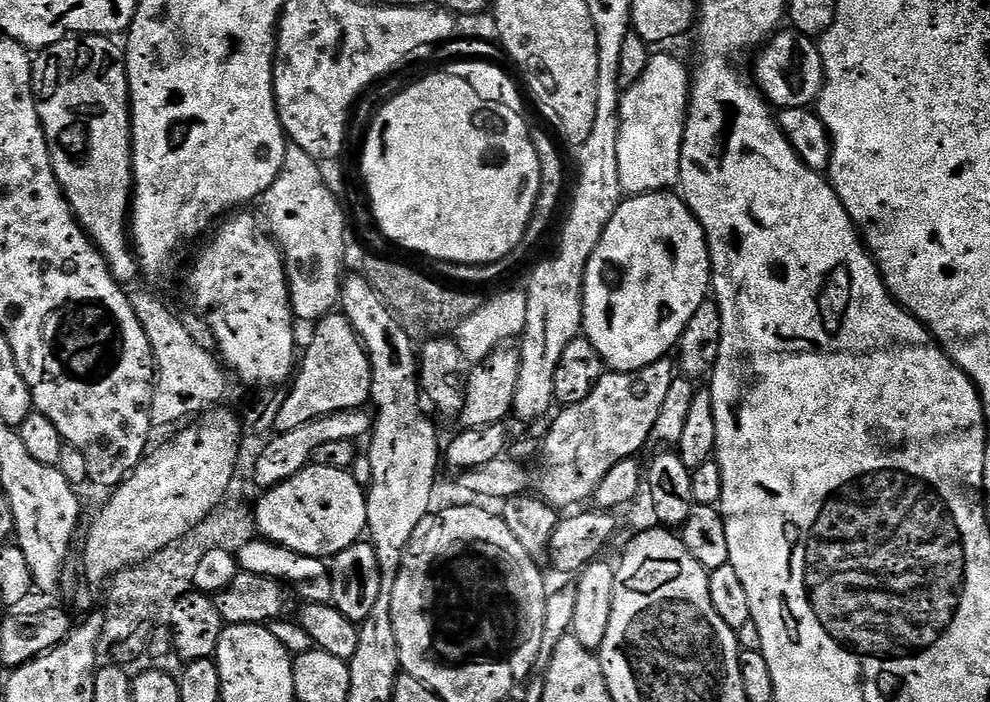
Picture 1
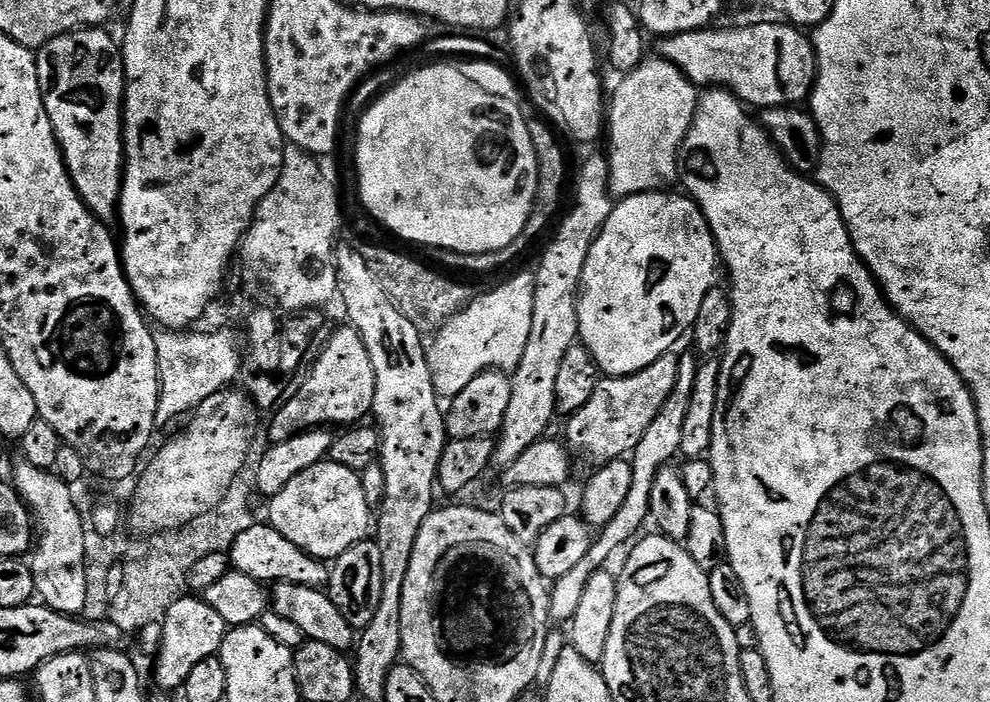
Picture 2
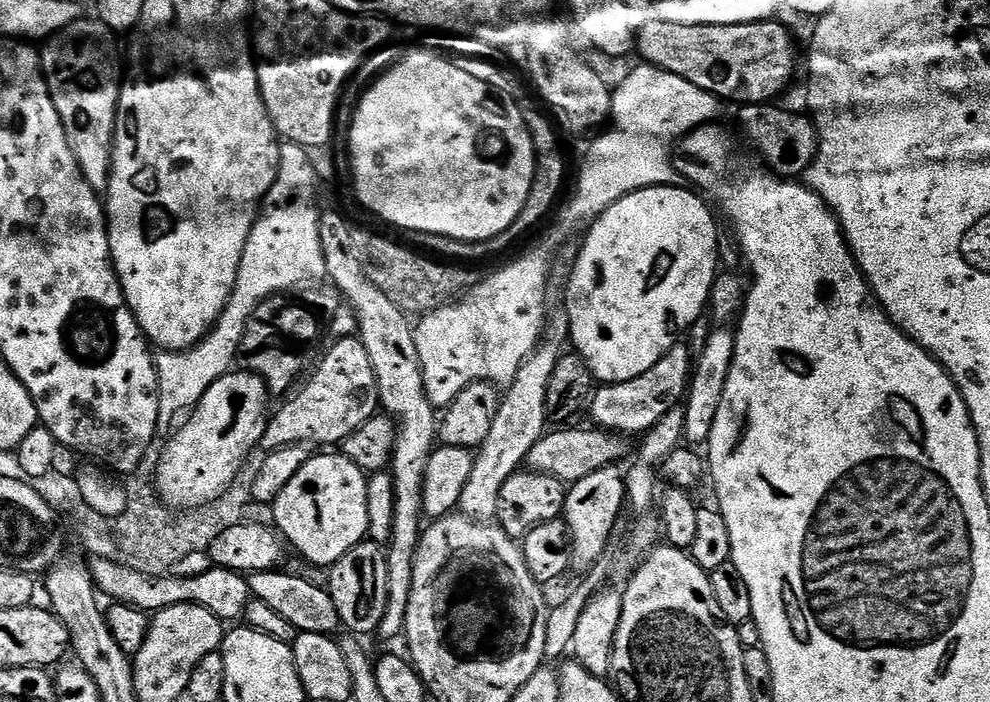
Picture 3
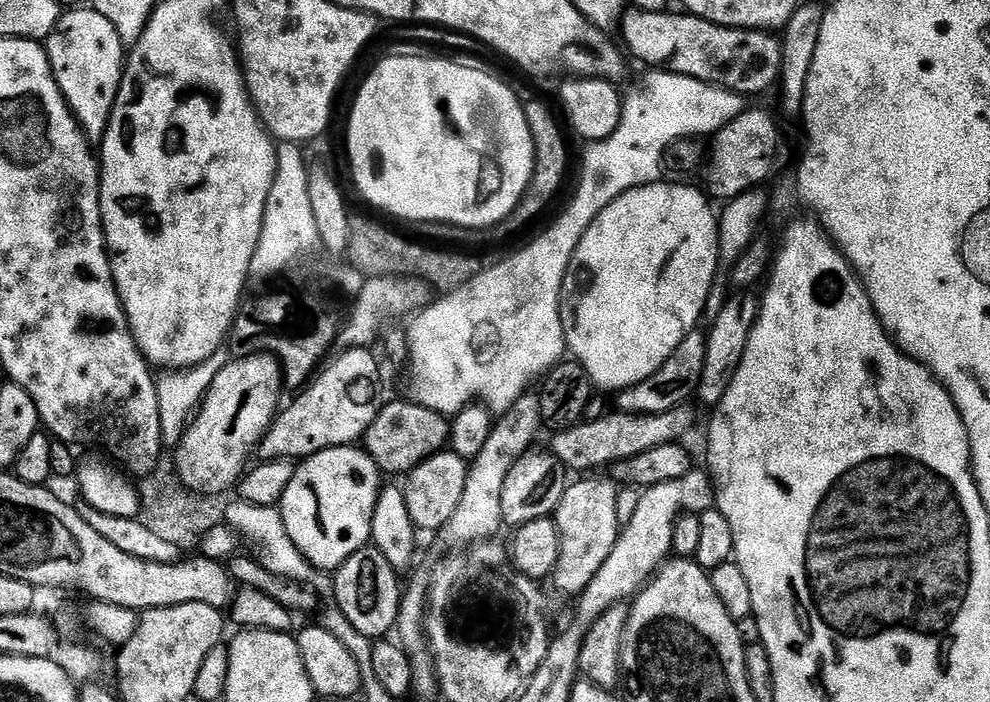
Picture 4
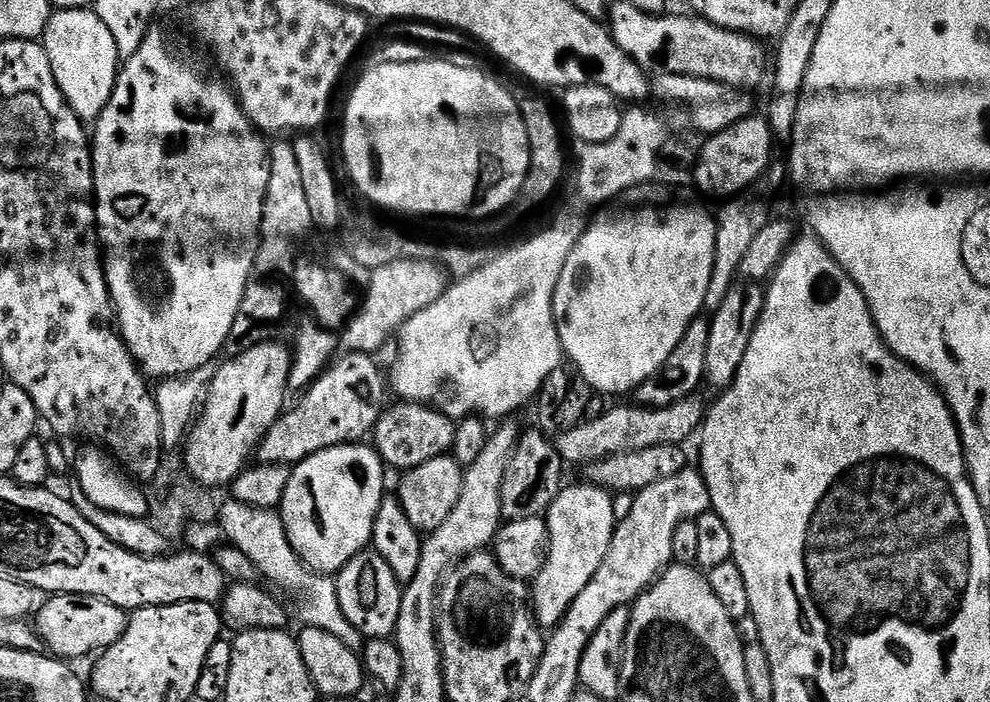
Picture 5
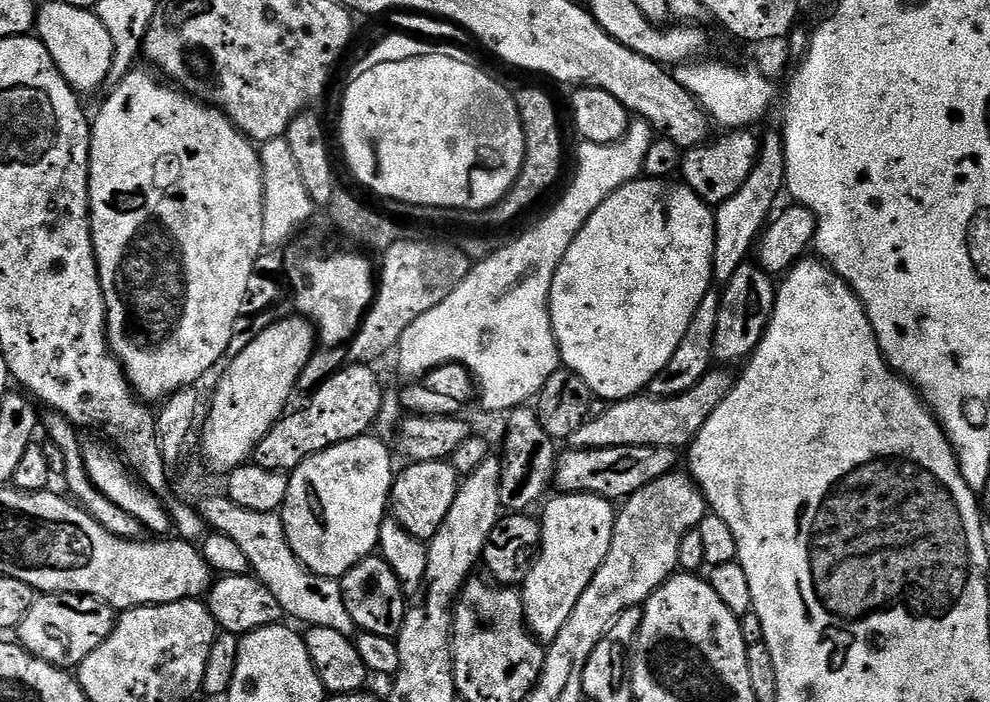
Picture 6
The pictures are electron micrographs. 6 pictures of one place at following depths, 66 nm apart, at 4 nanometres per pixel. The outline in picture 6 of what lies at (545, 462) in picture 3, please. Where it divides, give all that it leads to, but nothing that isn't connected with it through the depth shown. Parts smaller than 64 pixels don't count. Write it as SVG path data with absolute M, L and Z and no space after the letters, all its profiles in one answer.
M724 366L713 367L693 388L677 396L641 394L631 396L629 400L609 403L605 407L608 409L601 416L593 415L578 430L574 430L570 438L571 447L654 446L687 449L702 430L702 426L706 426L710 414L714 414L714 410L722 406L722 402L728 397L728 391L736 385L737 377L731 376L727 371L731 372Z

